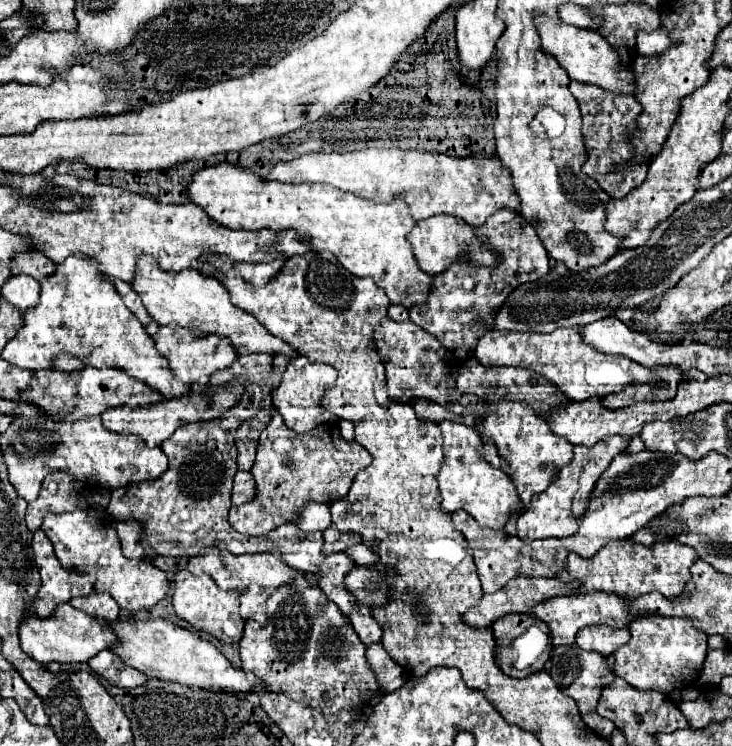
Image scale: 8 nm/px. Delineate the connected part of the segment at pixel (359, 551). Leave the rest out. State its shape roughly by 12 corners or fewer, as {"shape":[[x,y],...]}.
{"shape":[[364,543],[348,547],[344,553],[356,565],[374,565],[378,561]]}

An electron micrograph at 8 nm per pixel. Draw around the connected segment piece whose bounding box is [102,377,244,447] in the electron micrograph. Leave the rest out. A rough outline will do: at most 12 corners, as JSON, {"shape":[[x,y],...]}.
{"shape":[[236,383],[192,385],[190,395],[104,411],[110,431],[150,447],[180,425],[216,419],[244,395]]}

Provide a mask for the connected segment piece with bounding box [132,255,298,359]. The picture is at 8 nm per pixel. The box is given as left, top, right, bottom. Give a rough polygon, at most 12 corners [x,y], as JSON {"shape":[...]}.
{"shape":[[138,261],[134,291],[158,325],[226,335],[238,355],[298,353],[192,267]]}

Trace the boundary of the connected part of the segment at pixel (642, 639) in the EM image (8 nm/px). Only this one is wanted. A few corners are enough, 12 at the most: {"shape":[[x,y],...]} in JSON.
{"shape":[[692,619],[628,625],[614,675],[670,693],[702,673],[708,635]]}

